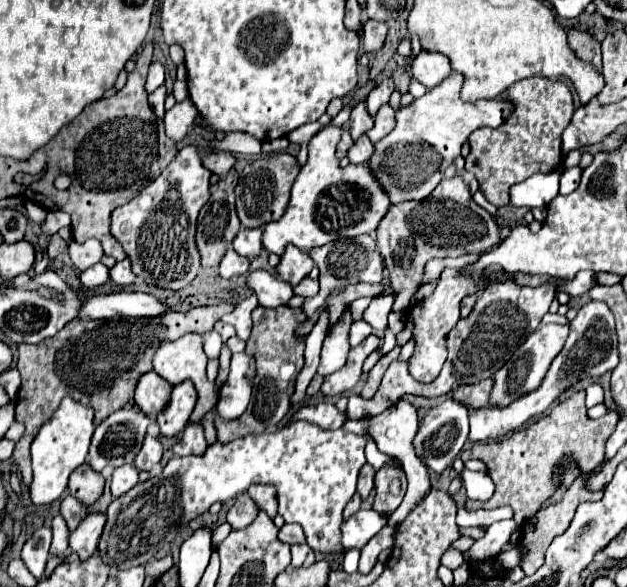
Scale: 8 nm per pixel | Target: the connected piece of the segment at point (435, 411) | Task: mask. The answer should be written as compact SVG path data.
M446 399L442 405L432 407L422 417L418 433L414 437L414 451L416 457L420 457L428 469L442 473L446 467L452 467L452 461L458 457L458 449L464 447L466 439L468 439L468 409L454 399Z

